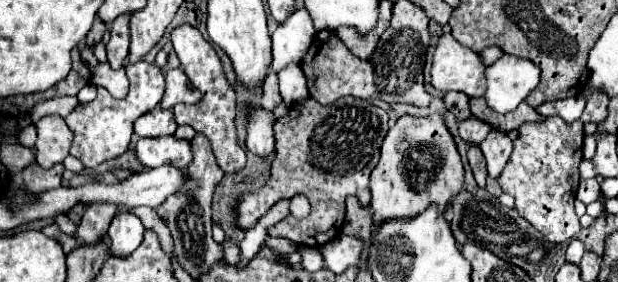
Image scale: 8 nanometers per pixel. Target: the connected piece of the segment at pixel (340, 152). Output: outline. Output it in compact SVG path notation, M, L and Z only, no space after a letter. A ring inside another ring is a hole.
M313 97L301 107L289 107L289 113L275 123L275 159L271 175L261 191L239 195L235 207L235 225L243 231L257 221L281 199L305 195L311 203L311 213L305 219L287 215L269 229L271 237L285 237L295 245L319 247L341 233L345 217L345 197L355 195L361 207L369 205L369 175L379 161L379 149L387 135L387 113L369 101L341 97L331 105L319 105Z

